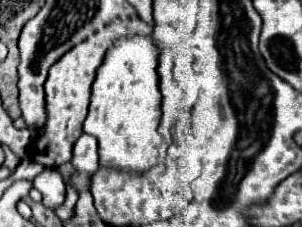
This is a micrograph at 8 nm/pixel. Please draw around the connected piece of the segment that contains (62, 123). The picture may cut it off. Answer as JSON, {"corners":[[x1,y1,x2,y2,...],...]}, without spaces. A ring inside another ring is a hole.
{"corners":[[138,17,118,19,118,23,106,25,104,29,96,31,92,37,88,37,82,43,78,43,76,47,72,47,50,67,48,79,44,83,46,121,40,127,40,135,36,137,34,145,30,149,32,161,42,163,46,167,58,167,62,163,72,161,72,147,74,147,74,141,82,135,82,123,86,119,88,105,90,105,90,87,92,87,94,75,96,75,96,69,100,67,100,63,104,59,104,53,108,51,108,47,112,45,114,39,132,35,132,33,144,33,144,27,146,27,144,21,140,21]]}

